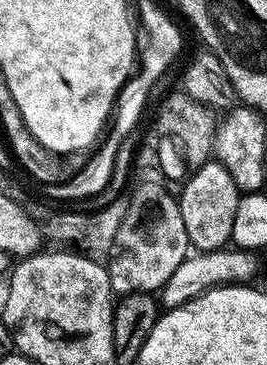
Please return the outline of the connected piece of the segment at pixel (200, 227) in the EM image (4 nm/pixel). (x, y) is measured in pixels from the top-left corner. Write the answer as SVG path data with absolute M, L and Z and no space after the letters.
M216 161L205 163L196 168L193 175L179 191L179 202L183 213L183 225L187 228L189 245L193 251L217 251L232 240L231 225L235 225L235 209L239 209L239 201L243 192L237 188L235 181Z

